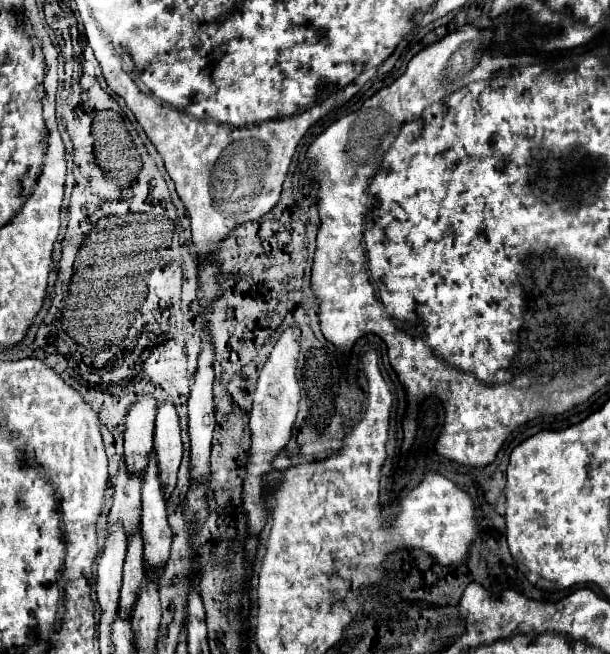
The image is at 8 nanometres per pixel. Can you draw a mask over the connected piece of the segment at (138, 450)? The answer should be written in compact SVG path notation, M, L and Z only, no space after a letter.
M151 393L141 395L125 415L125 457L135 473L143 473L143 457L153 449L157 401Z

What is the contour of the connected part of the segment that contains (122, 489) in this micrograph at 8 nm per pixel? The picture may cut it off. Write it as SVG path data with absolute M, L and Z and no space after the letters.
M123 459L113 481L115 493L113 493L113 507L109 511L109 519L121 521L127 537L131 535L131 529L139 525L139 489L141 489L141 479L127 471Z

